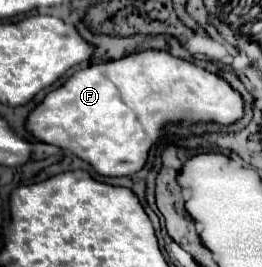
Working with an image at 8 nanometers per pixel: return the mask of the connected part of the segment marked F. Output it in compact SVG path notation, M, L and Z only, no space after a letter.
M149 49L143 53L127 55L117 61L89 65L77 71L59 89L51 91L27 117L27 129L45 143L59 145L61 149L85 159L95 171L107 177L133 175L145 167L151 147L157 143L165 125L199 125L217 123L221 127L235 125L245 115L243 95L227 83L219 73L207 71L193 61L177 59L169 51Z

